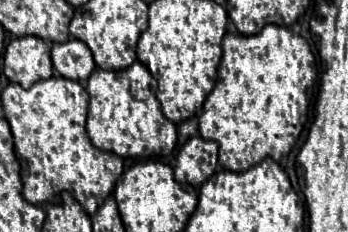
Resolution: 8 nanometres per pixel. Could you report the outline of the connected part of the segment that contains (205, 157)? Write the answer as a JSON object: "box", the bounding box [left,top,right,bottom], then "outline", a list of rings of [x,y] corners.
{"box":[174,137,218,187],"outline":[[[192,137],[178,153],[174,175],[178,183],[190,183],[194,187],[202,185],[218,171],[218,145],[214,141],[204,141],[202,137]]]}

